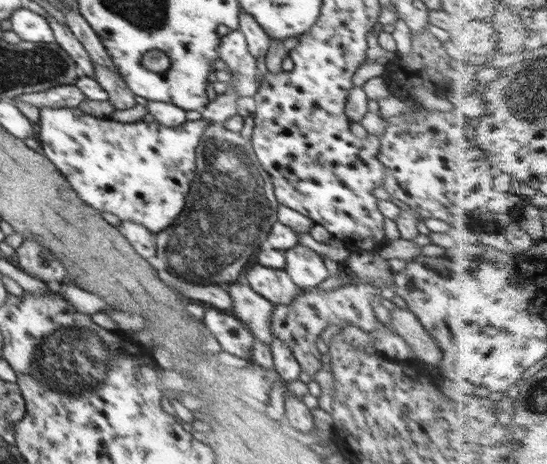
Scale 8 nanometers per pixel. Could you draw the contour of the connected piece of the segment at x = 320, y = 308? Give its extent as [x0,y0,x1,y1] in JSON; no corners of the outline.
[271,283,380,379]

